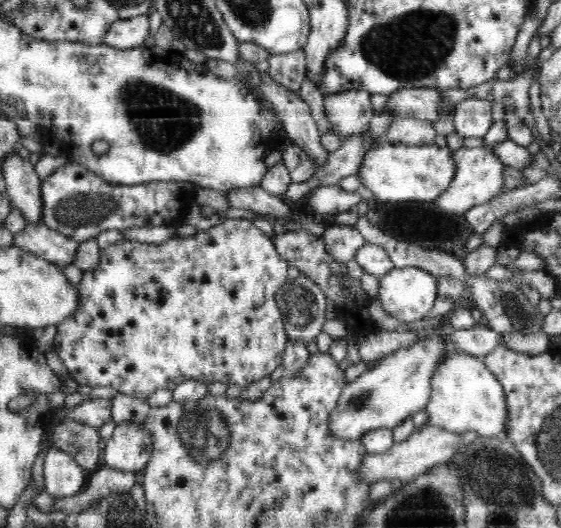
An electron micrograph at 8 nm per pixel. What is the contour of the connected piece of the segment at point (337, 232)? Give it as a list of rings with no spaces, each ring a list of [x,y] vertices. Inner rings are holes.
[[[342,225],[325,228],[322,234],[330,258],[346,264],[364,244],[365,237],[355,226]]]

